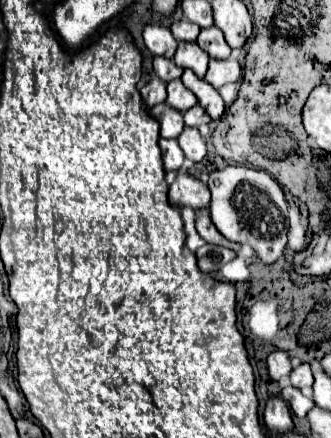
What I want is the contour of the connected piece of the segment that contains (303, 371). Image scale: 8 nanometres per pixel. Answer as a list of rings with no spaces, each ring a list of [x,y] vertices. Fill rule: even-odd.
[[[300,364],[298,368],[294,368],[292,372],[290,372],[290,384],[294,386],[294,388],[312,388],[312,382],[314,382],[314,378],[312,378],[312,370],[310,370],[310,364]]]

